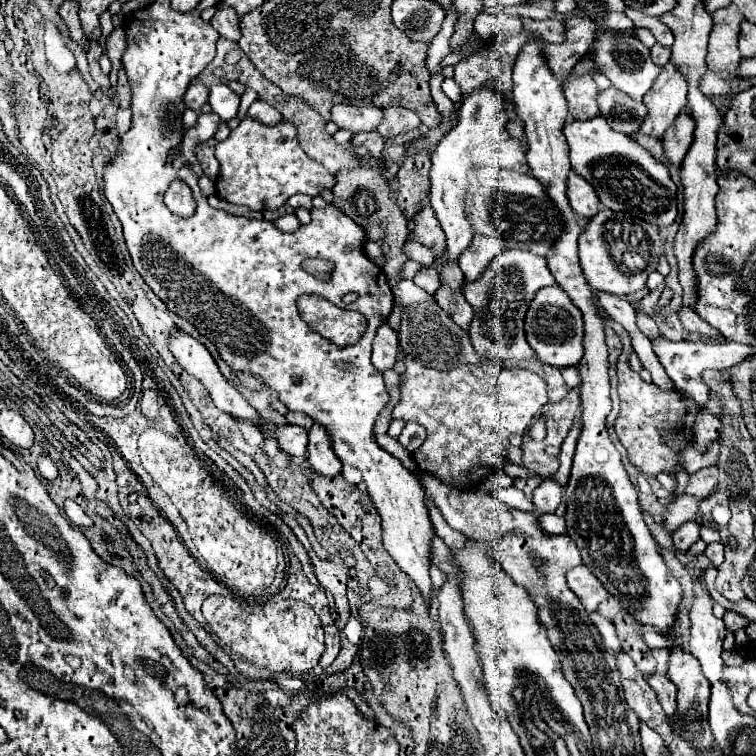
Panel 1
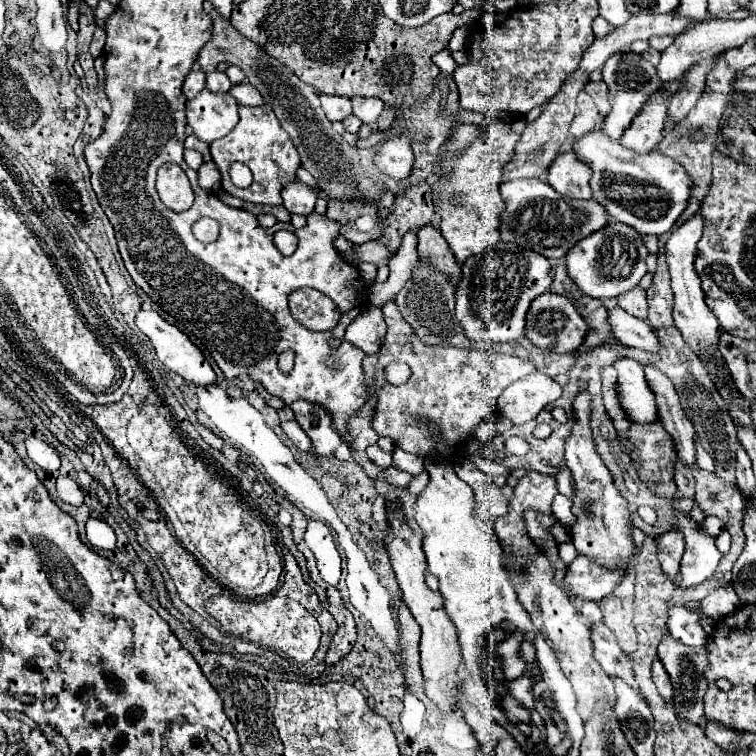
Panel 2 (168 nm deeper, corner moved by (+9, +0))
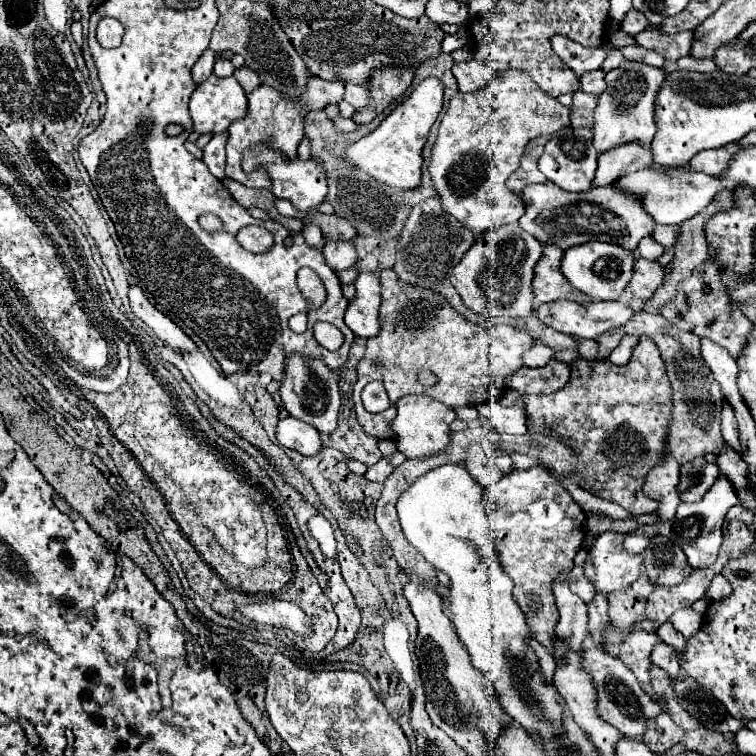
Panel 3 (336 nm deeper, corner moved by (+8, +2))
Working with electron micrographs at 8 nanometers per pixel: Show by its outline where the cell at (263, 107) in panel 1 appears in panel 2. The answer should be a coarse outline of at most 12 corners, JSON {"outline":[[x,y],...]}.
{"outline":[[252,84],[232,86],[230,94],[242,106],[262,106]]}

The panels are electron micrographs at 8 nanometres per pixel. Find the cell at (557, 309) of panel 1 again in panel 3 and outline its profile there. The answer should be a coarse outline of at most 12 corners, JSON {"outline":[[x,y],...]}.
{"outline":[[559,300],[537,318],[563,334],[595,340],[633,310],[615,302]]}

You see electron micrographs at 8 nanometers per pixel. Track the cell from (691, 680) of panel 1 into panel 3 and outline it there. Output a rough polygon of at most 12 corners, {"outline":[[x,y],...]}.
{"outline":[[671,622],[657,630],[663,642],[683,652],[685,636]]}

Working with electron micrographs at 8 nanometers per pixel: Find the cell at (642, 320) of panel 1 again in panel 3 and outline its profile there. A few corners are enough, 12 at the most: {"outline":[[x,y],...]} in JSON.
{"outline":[[639,258],[629,290],[649,300],[663,284],[665,268]]}

